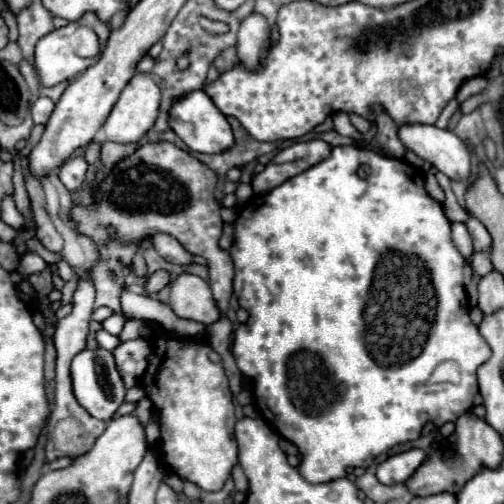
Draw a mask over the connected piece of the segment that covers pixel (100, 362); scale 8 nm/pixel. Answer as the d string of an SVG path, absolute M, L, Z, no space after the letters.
M104 348L82 350L80 354L74 356L74 360L72 360L72 388L74 388L74 396L78 398L80 406L84 406L94 418L104 420L104 422L112 420L112 416L120 408L120 404L124 402L124 394L126 394L126 386L124 386L124 380L120 378L120 372L116 370L112 352L108 352Z

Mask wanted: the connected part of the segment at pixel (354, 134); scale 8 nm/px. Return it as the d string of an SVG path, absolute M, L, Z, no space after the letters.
M336 112L332 118L334 118L334 130L336 130L338 134L348 136L348 138L354 138L354 140L358 140L358 142L364 140L364 136L352 126L348 114L344 114L344 112Z

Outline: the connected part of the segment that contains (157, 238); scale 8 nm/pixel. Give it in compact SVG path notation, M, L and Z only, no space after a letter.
M162 232L152 234L152 236L148 236L148 238L152 240L154 250L156 250L164 260L174 262L174 264L190 264L190 262L192 262L192 254L190 254L176 238L172 238L172 236L168 236L168 234L162 234Z

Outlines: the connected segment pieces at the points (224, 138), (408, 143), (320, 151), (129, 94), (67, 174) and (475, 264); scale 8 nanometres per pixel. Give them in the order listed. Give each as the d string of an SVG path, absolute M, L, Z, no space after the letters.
M204 90L192 92L192 94L180 98L178 102L174 102L174 106L170 108L170 128L194 152L220 154L228 148L232 148L232 142L234 142L234 134L232 134L232 128L228 124L226 116L220 114L220 110L214 106L214 102L208 98L208 94Z
M398 126L402 144L444 172L450 180L466 180L470 174L470 152L466 144L450 130L438 126Z
M306 140L306 142L296 142L284 150L280 150L274 160L252 180L252 188L256 194L266 194L286 182L288 178L316 166L328 154L332 152L332 146L324 140Z
M134 74L134 78L128 82L128 86L122 90L116 106L112 108L112 114L108 114L108 122L104 122L100 134L108 142L120 142L120 144L134 144L138 142L156 122L160 108L160 88L148 74Z
M74 158L70 160L68 164L62 166L60 170L60 180L62 184L70 190L70 192L78 192L84 184L84 178L86 178L86 170L88 170L88 162L84 158Z
M478 252L472 256L472 268L474 268L474 274L476 276L484 276L488 272L492 272L492 262L490 262L490 256L486 252Z

